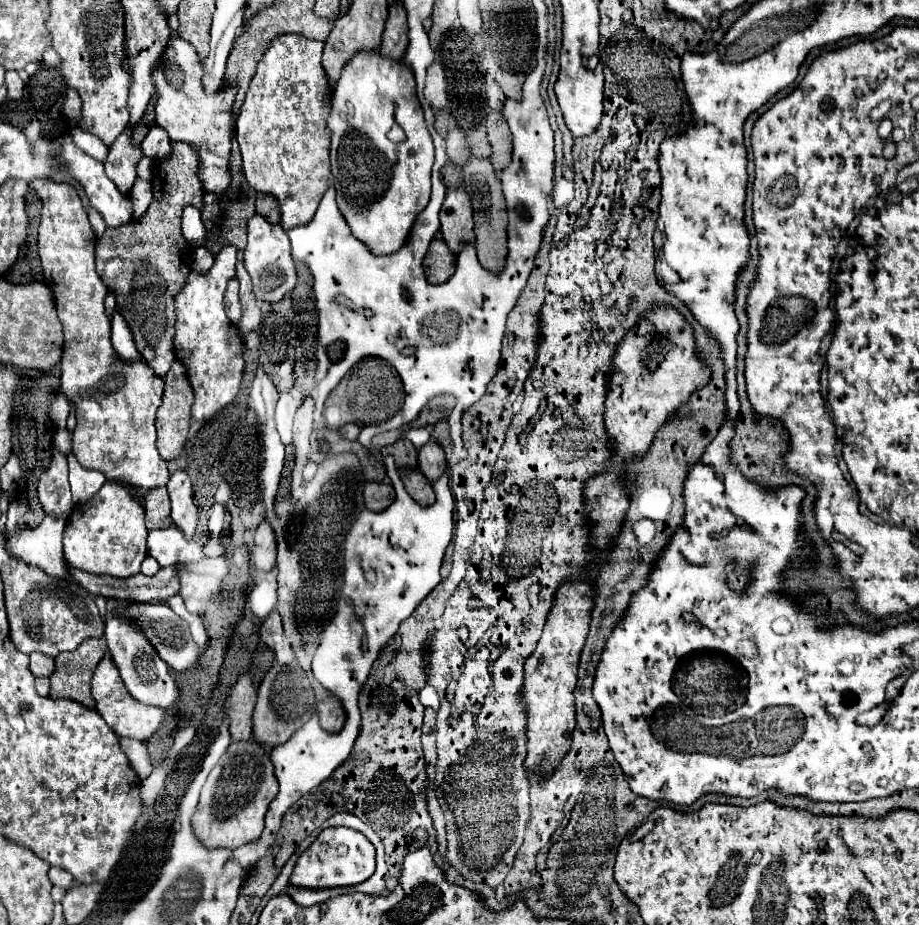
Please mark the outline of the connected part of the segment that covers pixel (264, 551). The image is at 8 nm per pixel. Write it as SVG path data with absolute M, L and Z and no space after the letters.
M263 521L255 531L255 545L251 551L251 561L257 571L271 571L275 567L277 541L271 525Z

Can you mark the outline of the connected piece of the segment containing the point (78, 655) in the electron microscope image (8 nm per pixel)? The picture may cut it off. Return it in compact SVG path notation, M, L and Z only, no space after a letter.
M87 639L75 651L61 653L55 657L55 673L51 675L51 699L71 699L95 709L95 699L91 697L91 677L97 663L107 653L105 639Z

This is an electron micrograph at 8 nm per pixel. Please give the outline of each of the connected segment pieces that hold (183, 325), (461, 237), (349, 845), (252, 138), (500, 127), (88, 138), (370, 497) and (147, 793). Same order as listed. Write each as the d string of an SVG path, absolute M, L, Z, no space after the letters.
M223 247L223 251L219 251L215 257L213 267L207 273L191 271L185 285L175 297L175 353L177 359L185 365L187 373L191 373L191 379L199 379L193 383L195 403L191 413L201 421L211 419L219 409L229 405L237 397L243 379L243 337L229 321L223 307L223 293L227 289L227 283L235 277L235 261L237 249Z
M463 187L447 191L439 217L441 235L453 253L459 253L463 245L473 243L473 209Z
M329 827L319 833L313 845L299 855L295 869L291 873L291 883L295 887L307 889L327 889L327 887L351 887L369 879L375 871L375 847L371 841L355 829Z
M285 33L271 41L263 59L257 63L257 71L251 79L249 91L245 95L241 115L237 119L237 141L243 155L243 171L249 185L255 191L269 193L279 199L281 205L281 225L291 229L305 225L313 219L323 193L329 187L329 129L325 119L331 105L329 79L321 65L323 43L311 41L297 33Z
M491 111L487 115L487 137L493 147L493 155L491 155L493 169L499 173L501 169L507 167L507 163L511 163L511 147L513 147L511 131L501 111Z
M73 129L73 139L75 139L75 143L77 143L87 155L95 157L97 161L105 161L105 157L107 157L107 145L105 145L99 137L95 137L95 135L91 135L91 133L85 133L85 131L81 131L81 129Z
M367 483L363 495L365 495L365 507L371 511L383 511L395 499L391 483Z
M161 763L161 765L157 765L153 769L153 773L145 781L141 781L141 801L143 801L143 807L149 807L149 805L153 805L157 801L161 789L165 785L163 781L165 781L165 771L163 771L163 763Z

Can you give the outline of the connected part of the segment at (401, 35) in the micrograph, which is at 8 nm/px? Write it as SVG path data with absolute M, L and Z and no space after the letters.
M401 3L389 5L389 17L385 21L383 41L381 41L381 55L391 59L401 59L407 49L407 11Z

